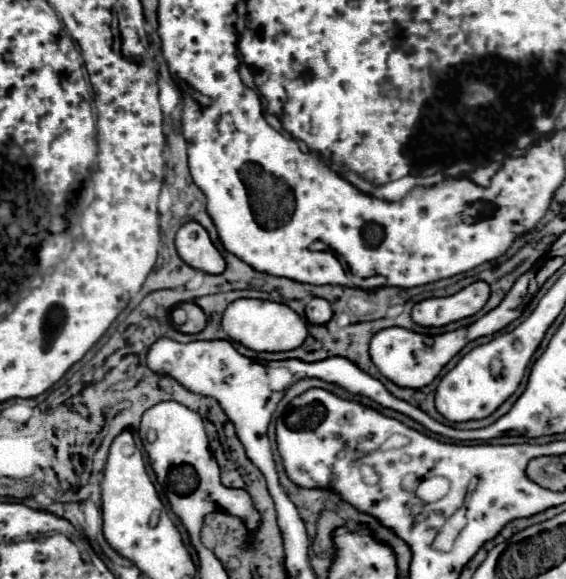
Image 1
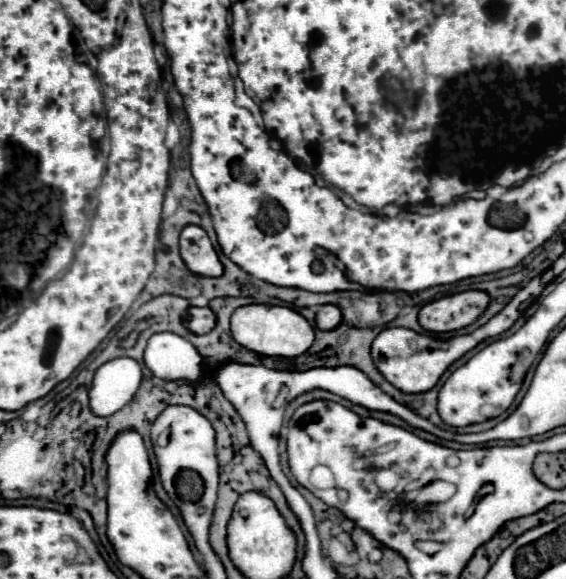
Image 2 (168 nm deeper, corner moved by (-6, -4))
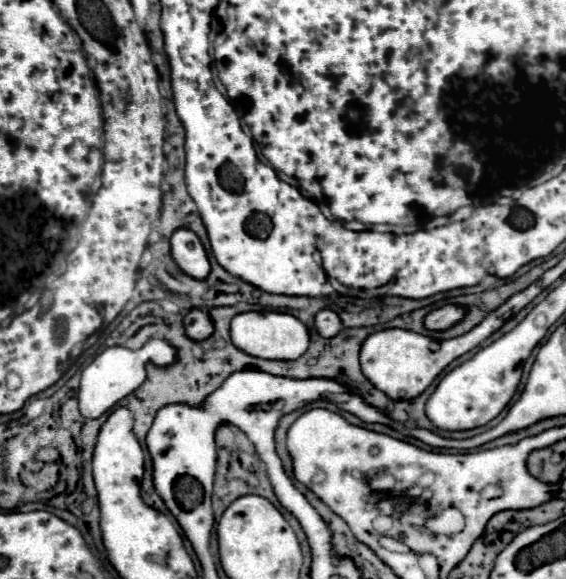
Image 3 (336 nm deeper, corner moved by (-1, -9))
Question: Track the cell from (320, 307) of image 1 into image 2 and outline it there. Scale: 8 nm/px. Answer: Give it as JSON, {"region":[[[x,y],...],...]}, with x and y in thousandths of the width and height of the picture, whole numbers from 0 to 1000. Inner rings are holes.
{"region":[[[569,527],[558,541],[558,561],[562,568],[594,568],[604,558],[604,541],[594,527]]]}

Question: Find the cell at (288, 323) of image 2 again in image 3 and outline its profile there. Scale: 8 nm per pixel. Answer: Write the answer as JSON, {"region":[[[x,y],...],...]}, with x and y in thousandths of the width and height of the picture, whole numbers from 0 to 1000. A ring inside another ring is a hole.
{"region":[[[429,539],[408,553],[412,594],[440,615],[468,622],[525,622],[546,601],[548,572],[535,556],[504,539]]]}

